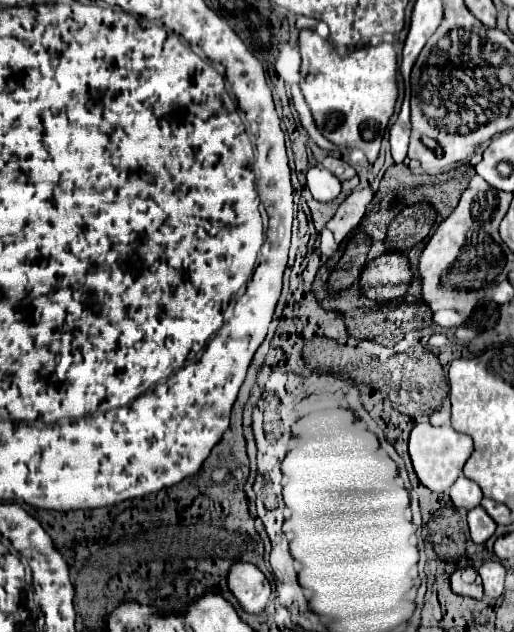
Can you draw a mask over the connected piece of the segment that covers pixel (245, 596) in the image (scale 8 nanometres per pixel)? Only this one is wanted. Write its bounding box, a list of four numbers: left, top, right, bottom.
[228,565,270,613]

